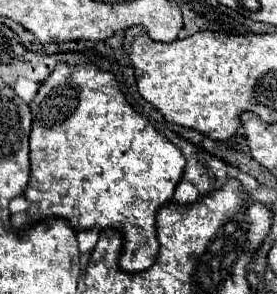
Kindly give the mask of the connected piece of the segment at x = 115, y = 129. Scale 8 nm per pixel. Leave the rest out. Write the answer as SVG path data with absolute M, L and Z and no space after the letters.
M57 63L53 73L39 85L37 95L29 103L33 113L31 127L31 179L25 189L29 203L25 225L33 225L47 217L67 219L75 231L83 229L121 229L125 237L119 265L127 273L139 273L155 263L159 249L155 215L159 205L169 203L175 185L183 177L185 157L163 133L159 133L143 115L139 115L119 89L113 73L101 71L93 63Z

